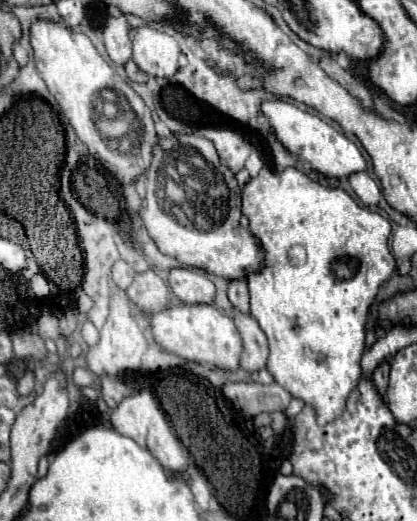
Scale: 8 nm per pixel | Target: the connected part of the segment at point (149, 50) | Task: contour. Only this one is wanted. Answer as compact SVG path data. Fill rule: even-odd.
M138 26L130 30L130 38L134 44L132 60L142 72L158 78L176 74L180 46L172 36L150 26Z

